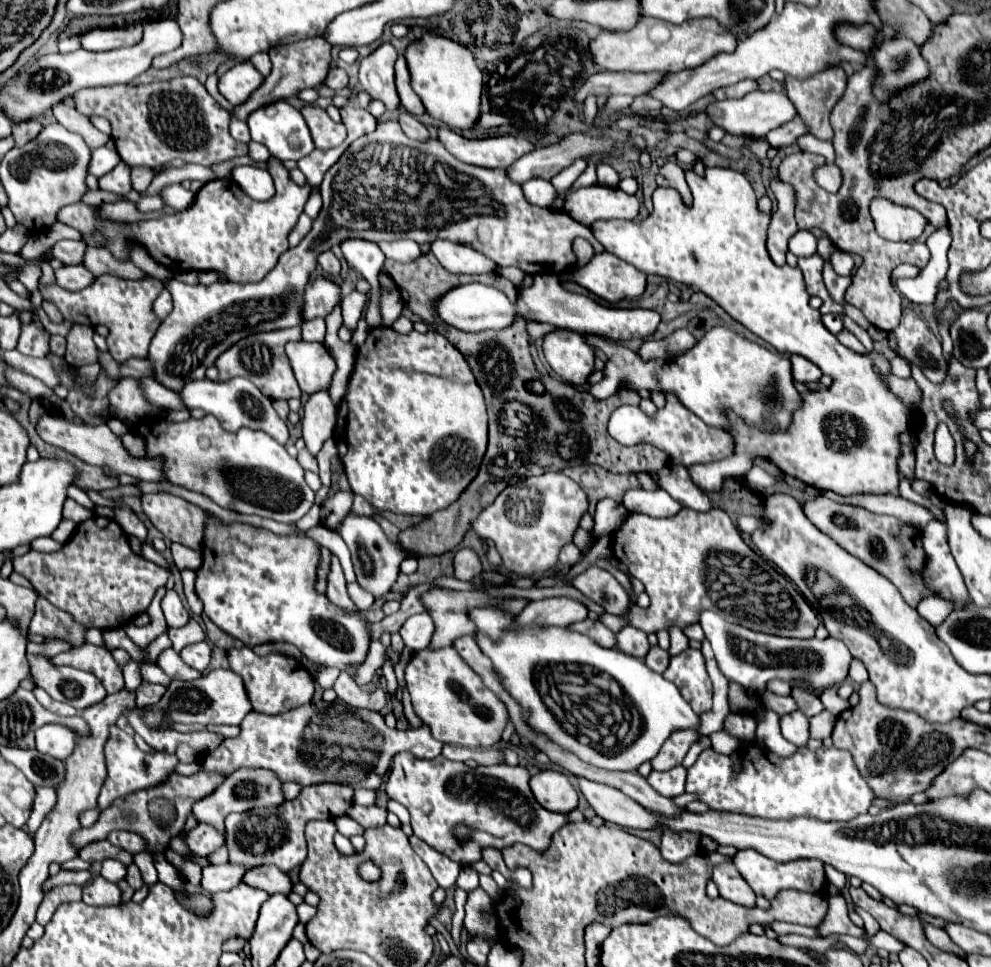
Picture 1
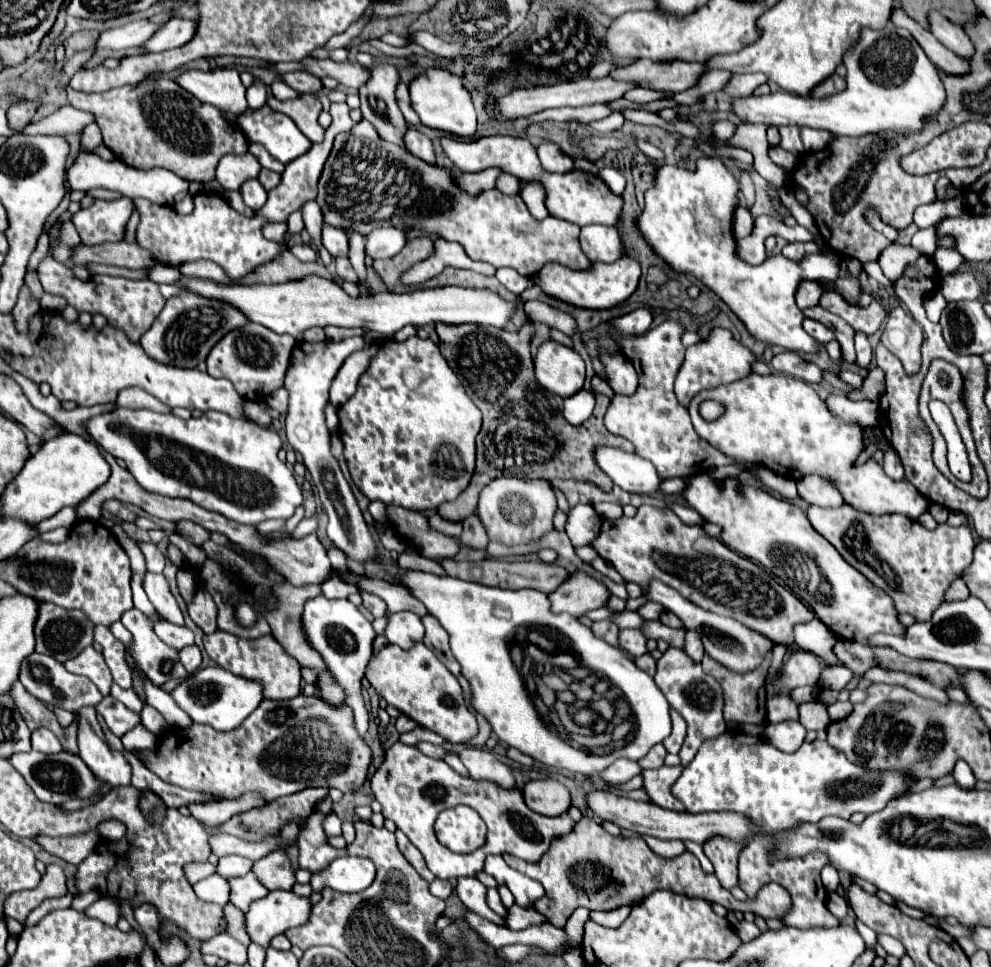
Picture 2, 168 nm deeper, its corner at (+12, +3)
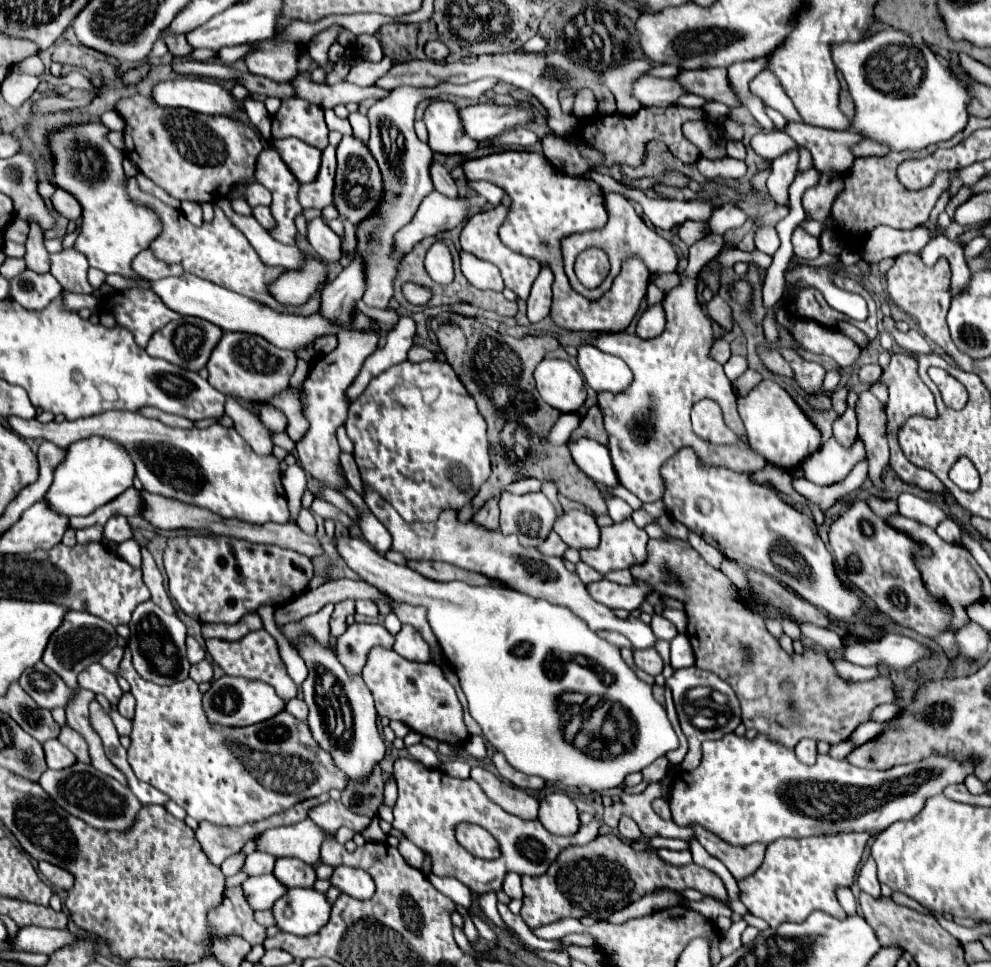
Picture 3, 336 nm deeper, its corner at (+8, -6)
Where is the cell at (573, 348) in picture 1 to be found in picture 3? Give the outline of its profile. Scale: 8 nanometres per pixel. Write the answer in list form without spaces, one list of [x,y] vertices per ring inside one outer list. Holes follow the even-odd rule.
[[[544,358],[534,378],[540,396],[560,412],[576,412],[586,400],[584,378],[568,360]]]

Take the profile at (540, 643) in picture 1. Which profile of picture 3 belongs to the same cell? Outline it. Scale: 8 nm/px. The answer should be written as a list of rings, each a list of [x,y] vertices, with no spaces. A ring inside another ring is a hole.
[[[342,536],[342,538],[338,538],[338,540],[336,540],[336,548],[338,548],[342,560],[344,560],[364,582],[374,584],[380,592],[386,592],[394,602],[426,608],[428,622],[430,622],[430,626],[432,626],[432,630],[434,630],[434,634],[436,634],[436,638],[438,638],[438,644],[440,644],[440,648],[442,648],[442,654],[444,654],[444,658],[448,658],[448,664],[454,668],[454,672],[456,672],[458,678],[460,678],[460,686],[462,686],[462,690],[464,690],[464,694],[466,694],[466,700],[468,700],[470,716],[480,724],[480,728],[482,728],[482,732],[484,732],[484,738],[486,738],[498,752],[502,752],[502,754],[506,756],[506,760],[508,760],[516,770],[520,770],[520,772],[524,772],[524,774],[540,776],[540,778],[544,778],[544,780],[548,780],[548,782],[552,782],[552,784],[556,784],[556,786],[560,786],[560,788],[582,788],[582,786],[590,786],[592,790],[602,792],[602,790],[608,790],[608,788],[622,786],[626,774],[630,774],[630,772],[640,772],[642,768],[646,768],[648,764],[652,764],[656,758],[664,756],[666,752],[670,752],[670,750],[674,750],[674,748],[678,746],[678,736],[676,736],[676,732],[674,732],[674,728],[672,728],[672,724],[670,724],[670,720],[668,720],[668,716],[666,716],[664,706],[658,704],[658,702],[654,700],[654,696],[652,696],[652,686],[648,686],[646,682],[642,682],[642,680],[628,668],[628,664],[624,664],[624,660],[620,658],[620,650],[618,650],[616,646],[612,646],[612,644],[608,644],[606,640],[598,638],[596,632],[592,632],[592,630],[590,630],[578,616],[574,616],[568,608],[564,608],[564,606],[554,606],[554,604],[550,604],[550,602],[546,602],[546,600],[532,598],[532,596],[522,594],[522,592],[512,592],[510,588],[470,586],[470,584],[464,584],[464,582],[436,582],[436,580],[428,580],[428,578],[420,576],[418,572],[414,572],[414,570],[408,568],[408,566],[400,566],[400,564],[394,564],[394,562],[386,560],[386,558],[384,558],[382,554],[378,554],[368,542],[360,540],[360,538],[356,538],[356,536]],[[564,692],[582,692],[582,694],[586,694],[586,696],[592,696],[592,694],[604,696],[604,698],[608,698],[608,700],[620,704],[620,706],[626,710],[626,714],[632,716],[632,718],[630,718],[630,722],[632,722],[630,730],[628,730],[626,734],[622,732],[622,734],[614,740],[612,752],[610,752],[610,754],[604,754],[604,756],[598,756],[598,758],[590,758],[588,754],[576,750],[572,744],[568,744],[568,742],[564,740],[564,736],[562,736],[564,724],[562,724],[562,718],[560,718],[558,708],[556,708],[556,700],[558,700],[558,696],[564,694]]]

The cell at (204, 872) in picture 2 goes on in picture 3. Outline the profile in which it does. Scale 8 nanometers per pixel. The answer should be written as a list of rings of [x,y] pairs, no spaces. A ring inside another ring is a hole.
[[[236,854],[236,856],[230,856],[220,868],[222,868],[224,876],[232,876],[232,874],[240,872],[242,864],[244,864],[244,854]]]

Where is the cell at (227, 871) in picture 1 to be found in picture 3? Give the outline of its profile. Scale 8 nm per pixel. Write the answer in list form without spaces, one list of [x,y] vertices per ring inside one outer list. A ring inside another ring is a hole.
[[[254,852],[250,856],[246,856],[246,862],[242,866],[242,872],[246,876],[260,876],[260,874],[270,874],[274,870],[274,862],[276,858],[264,852]]]

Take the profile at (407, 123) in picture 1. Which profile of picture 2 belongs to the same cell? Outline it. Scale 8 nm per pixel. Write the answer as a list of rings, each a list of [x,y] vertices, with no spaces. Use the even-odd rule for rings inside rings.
[[[410,127],[408,133],[406,133],[406,137],[404,137],[404,141],[406,141],[406,149],[408,149],[414,157],[424,159],[424,161],[430,163],[430,165],[436,165],[434,147],[432,147],[432,141],[430,141],[426,135],[422,135],[422,133],[418,133],[414,127]]]

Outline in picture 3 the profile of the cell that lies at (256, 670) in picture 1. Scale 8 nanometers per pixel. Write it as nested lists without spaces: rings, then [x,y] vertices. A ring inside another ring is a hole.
[[[260,630],[260,632],[252,632],[236,642],[224,642],[224,640],[206,640],[206,652],[212,656],[212,660],[230,676],[242,676],[242,678],[248,678],[248,680],[260,680],[260,682],[266,682],[270,684],[276,694],[280,694],[280,698],[284,702],[296,698],[298,694],[298,688],[294,684],[294,680],[288,676],[286,672],[286,666],[280,658],[280,652],[278,652],[278,644],[276,640],[266,632],[266,630]]]

